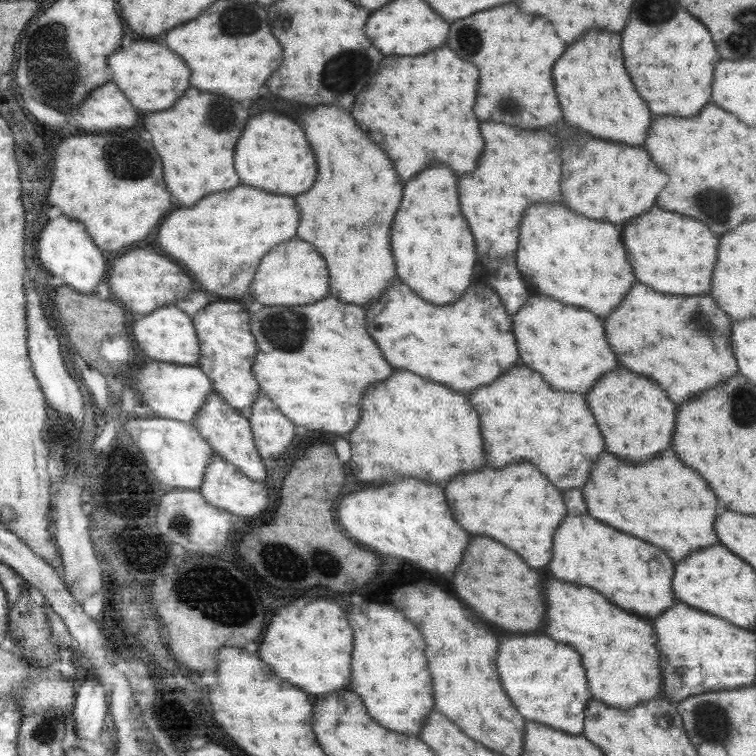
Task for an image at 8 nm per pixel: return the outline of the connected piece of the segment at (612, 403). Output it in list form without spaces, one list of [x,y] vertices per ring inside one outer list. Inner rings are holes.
[[[622,366],[606,372],[594,390],[586,394],[590,400],[590,408],[594,408],[594,418],[602,428],[602,436],[606,436],[606,450],[616,452],[622,460],[650,460],[654,454],[668,448],[672,440],[672,426],[676,418],[676,406],[668,400],[668,393],[656,382],[632,374]]]

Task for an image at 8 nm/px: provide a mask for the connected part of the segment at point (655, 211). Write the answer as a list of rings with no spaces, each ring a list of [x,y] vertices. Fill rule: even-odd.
[[[658,206],[644,212],[644,216],[628,220],[623,226],[622,232],[626,232],[626,242],[630,248],[630,264],[634,264],[638,282],[642,280],[642,284],[650,284],[652,288],[658,288],[658,292],[678,296],[710,292],[718,238],[708,226],[694,218],[666,212]]]

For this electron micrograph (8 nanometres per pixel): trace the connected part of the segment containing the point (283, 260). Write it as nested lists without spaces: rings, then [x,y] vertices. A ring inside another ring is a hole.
[[[290,238],[288,242],[278,244],[266,260],[262,260],[262,268],[258,268],[258,276],[254,278],[254,288],[250,288],[250,294],[260,304],[298,305],[314,304],[322,300],[322,296],[328,296],[328,268],[324,258],[316,252],[316,248],[300,238]]]

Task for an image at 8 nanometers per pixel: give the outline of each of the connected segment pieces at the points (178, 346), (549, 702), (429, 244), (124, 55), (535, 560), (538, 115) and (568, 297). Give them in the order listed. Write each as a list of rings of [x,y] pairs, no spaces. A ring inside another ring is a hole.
[[[176,304],[166,305],[150,312],[149,315],[136,317],[136,322],[131,324],[131,331],[134,334],[134,340],[137,342],[140,352],[148,354],[148,358],[158,358],[160,362],[172,362],[176,365],[196,365],[201,358],[201,345],[197,337],[196,326],[193,319],[185,312],[182,312]]]
[[[504,636],[500,638],[500,648],[498,648],[498,672],[502,672],[502,684],[506,684],[506,692],[514,696],[514,704],[518,704],[518,713],[522,712],[527,722],[545,724],[573,735],[583,734],[584,708],[590,698],[590,692],[578,652],[548,636]]]
[[[434,164],[406,182],[406,196],[398,208],[398,220],[394,220],[394,260],[398,260],[399,279],[432,304],[455,303],[473,282],[478,254],[460,212],[456,176],[450,168]]]
[[[132,42],[128,48],[120,48],[110,56],[110,70],[114,72],[112,80],[130,96],[134,108],[142,112],[158,112],[168,110],[182,96],[182,92],[190,86],[190,70],[180,56],[172,50],[162,48],[150,42]]]
[[[522,462],[500,470],[482,468],[458,474],[446,484],[446,496],[450,496],[454,516],[462,520],[466,532],[494,536],[494,540],[510,544],[510,548],[520,556],[526,556],[534,568],[542,568],[552,560],[552,536],[566,516],[566,506],[562,494],[542,476],[542,472],[538,472],[536,466]]]
[[[504,4],[480,12],[478,16],[456,20],[448,44],[482,68],[482,84],[478,84],[478,120],[504,122],[532,130],[554,124],[562,116],[550,74],[554,62],[566,50],[566,44],[556,36],[550,20],[542,16],[532,18],[520,12],[518,6]]]
[[[548,202],[530,205],[520,227],[520,242],[515,252],[517,269],[536,292],[554,297],[565,305],[574,305],[580,309],[590,308],[590,312],[603,319],[620,304],[620,300],[634,284],[632,266],[628,264],[626,250],[622,246],[623,236],[620,236],[620,228],[616,228],[614,224],[590,220],[590,217],[578,216],[563,203]]]

